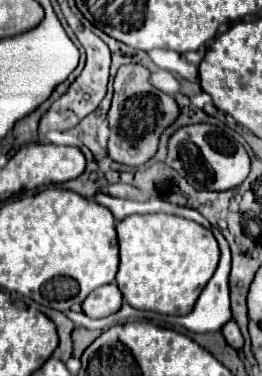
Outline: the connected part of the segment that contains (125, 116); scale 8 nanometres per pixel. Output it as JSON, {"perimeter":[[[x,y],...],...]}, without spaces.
{"perimeter":[[[125,64],[117,70],[113,80],[113,102],[107,114],[109,120],[109,158],[125,164],[125,166],[143,166],[147,160],[151,160],[159,148],[159,136],[167,126],[171,126],[181,110],[177,100],[171,94],[165,94],[157,90],[149,82],[149,70],[141,64]]]}

